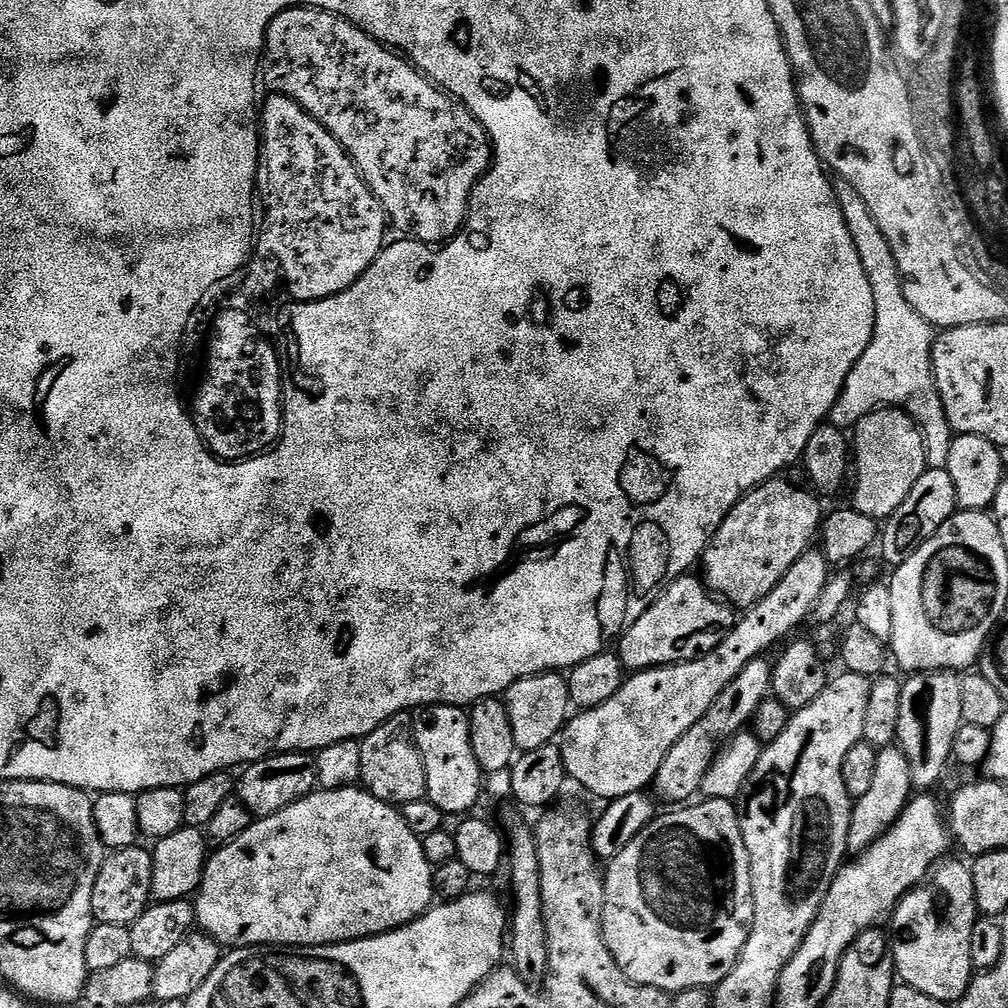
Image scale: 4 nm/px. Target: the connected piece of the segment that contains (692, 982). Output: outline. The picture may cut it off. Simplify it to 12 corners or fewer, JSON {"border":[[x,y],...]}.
{"border":[[731,799],[649,825],[606,868],[630,982],[715,989],[754,918]]}

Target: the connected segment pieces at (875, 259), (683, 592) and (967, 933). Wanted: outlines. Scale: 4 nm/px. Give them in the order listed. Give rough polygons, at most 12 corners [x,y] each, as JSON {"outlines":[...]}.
{"outlines":[[[834,187],[876,295],[876,332],[848,375],[839,427],[881,406],[947,468],[954,433],[932,375],[934,329],[904,297],[858,190]],[[699,575],[673,580],[619,637],[625,669],[689,663],[738,623]],[[943,864],[890,917],[899,979],[952,1006],[972,987],[971,867]]]}

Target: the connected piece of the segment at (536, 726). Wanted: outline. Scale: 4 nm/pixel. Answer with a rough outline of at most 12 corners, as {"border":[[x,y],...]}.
{"border":[[560,672],[522,678],[502,699],[521,753],[553,743],[570,719]]}

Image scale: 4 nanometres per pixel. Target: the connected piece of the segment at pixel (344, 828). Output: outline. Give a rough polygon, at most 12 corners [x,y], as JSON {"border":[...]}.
{"border":[[317,790],[208,857],[228,950],[367,940],[434,904],[399,807]]}

